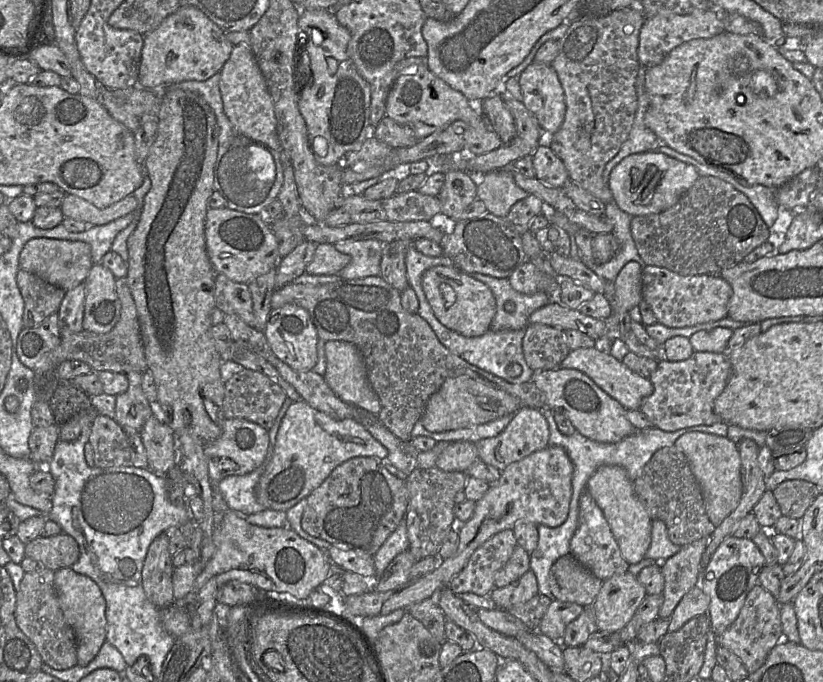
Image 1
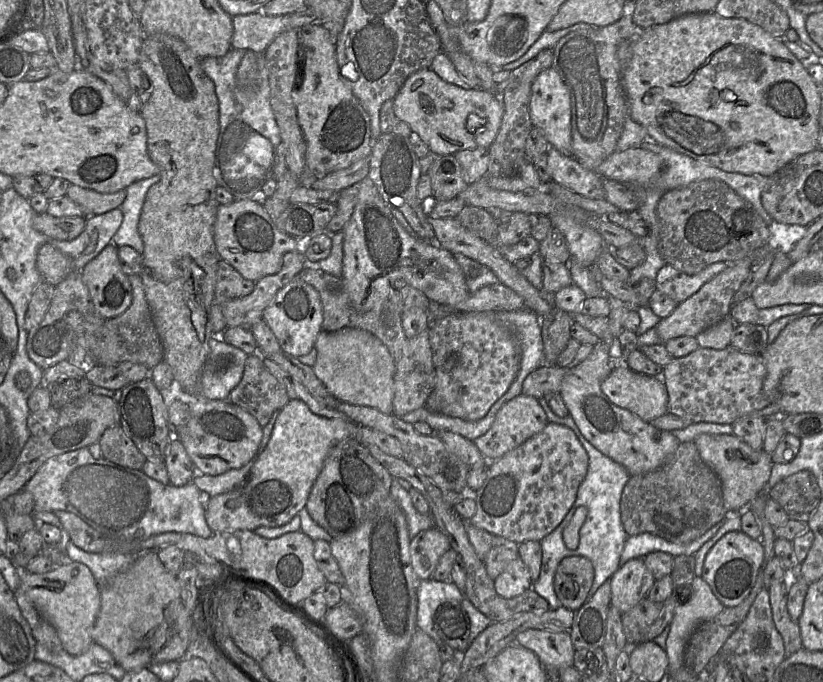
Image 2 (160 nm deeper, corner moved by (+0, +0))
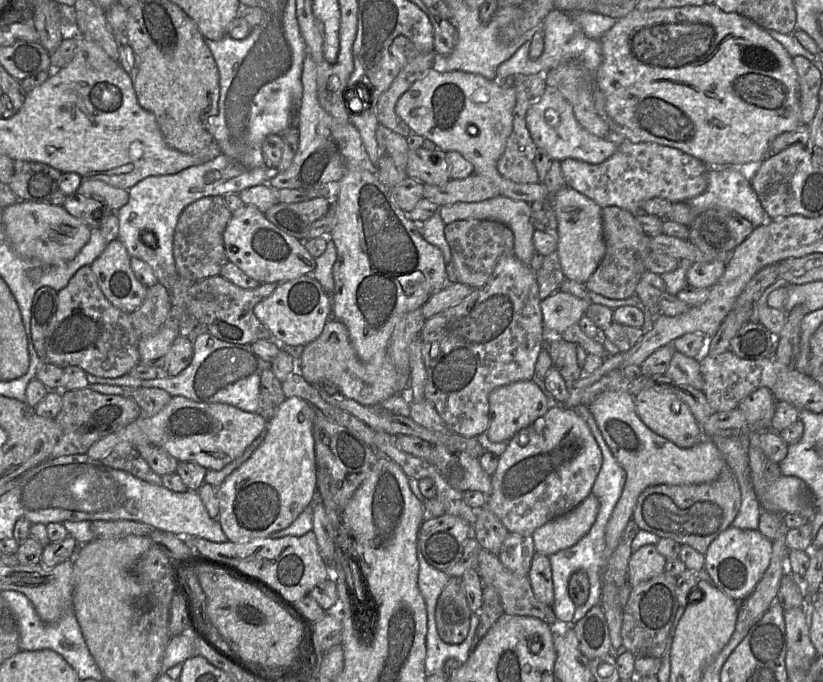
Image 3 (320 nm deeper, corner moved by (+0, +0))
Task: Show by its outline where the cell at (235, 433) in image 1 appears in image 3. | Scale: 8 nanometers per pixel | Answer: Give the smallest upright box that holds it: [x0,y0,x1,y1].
[87,396,266,471]

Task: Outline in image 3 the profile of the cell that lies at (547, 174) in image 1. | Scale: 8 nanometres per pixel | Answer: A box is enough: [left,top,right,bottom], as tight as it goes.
[560,138,709,215]

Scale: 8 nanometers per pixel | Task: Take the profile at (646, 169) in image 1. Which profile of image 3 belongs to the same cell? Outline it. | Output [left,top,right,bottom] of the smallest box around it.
[526,87,619,164]

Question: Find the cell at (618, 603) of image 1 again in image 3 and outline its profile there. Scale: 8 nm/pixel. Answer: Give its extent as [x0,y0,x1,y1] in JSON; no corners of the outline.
[627,544,667,587]

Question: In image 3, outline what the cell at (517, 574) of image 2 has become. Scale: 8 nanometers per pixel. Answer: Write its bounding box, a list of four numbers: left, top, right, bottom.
[499,533,535,576]

